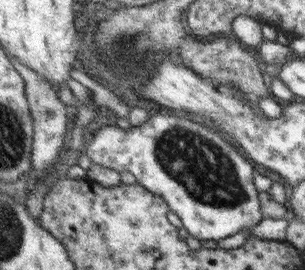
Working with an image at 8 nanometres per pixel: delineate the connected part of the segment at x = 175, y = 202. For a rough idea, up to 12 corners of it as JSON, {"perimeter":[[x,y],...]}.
{"perimeter":[[184,112],[93,132],[205,245],[264,219],[254,164]]}

